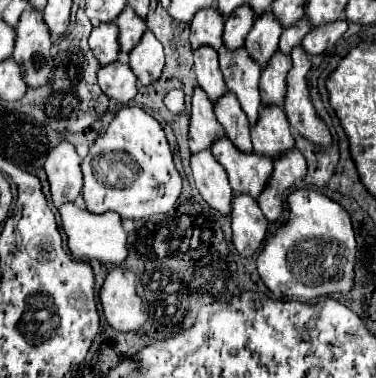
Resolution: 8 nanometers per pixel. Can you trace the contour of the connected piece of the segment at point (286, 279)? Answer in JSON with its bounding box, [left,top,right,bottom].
[257,189,357,301]

